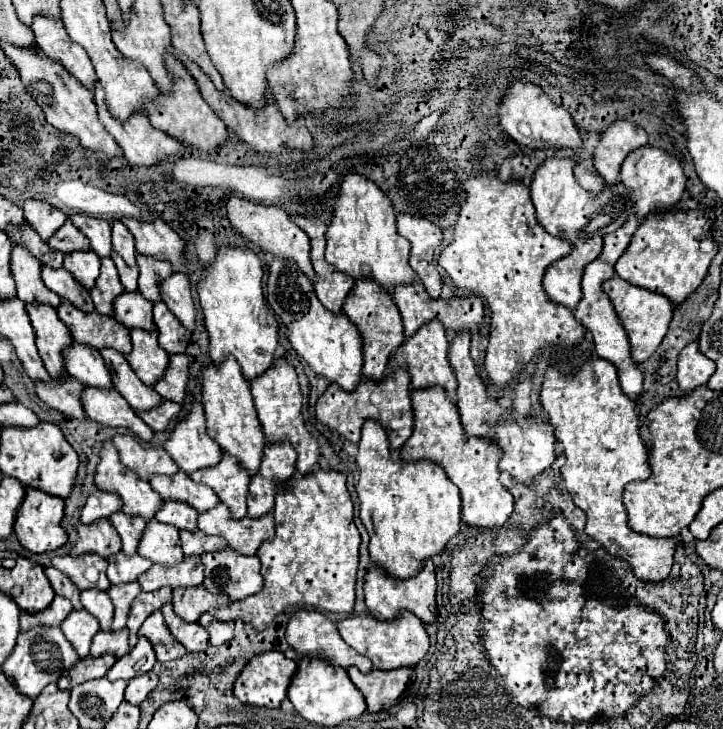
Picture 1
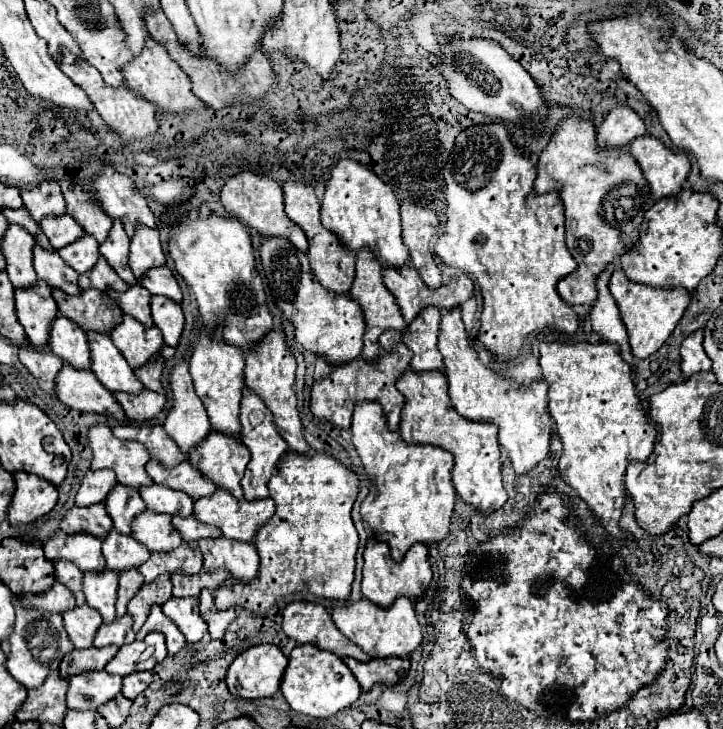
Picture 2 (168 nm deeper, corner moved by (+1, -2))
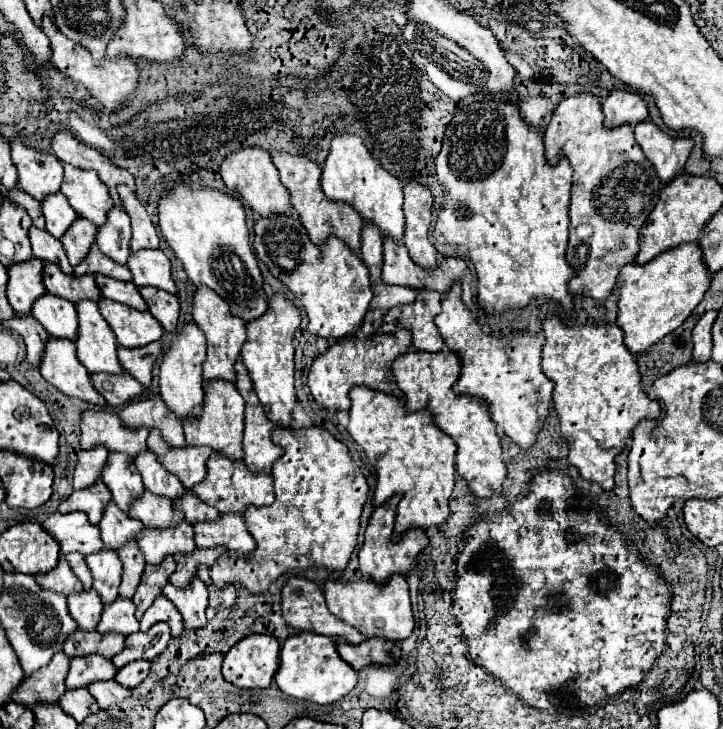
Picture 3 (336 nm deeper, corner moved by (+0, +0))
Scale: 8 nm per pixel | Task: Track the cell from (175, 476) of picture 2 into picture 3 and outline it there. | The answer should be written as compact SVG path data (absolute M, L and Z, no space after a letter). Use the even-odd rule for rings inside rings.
M157 429L149 431L147 447L159 455L159 461L165 465L165 469L169 469L173 475L177 475L177 479L187 489L191 489L195 483L203 481L207 457L213 453L209 447L193 447L193 445L171 447L169 443L163 441L163 437Z

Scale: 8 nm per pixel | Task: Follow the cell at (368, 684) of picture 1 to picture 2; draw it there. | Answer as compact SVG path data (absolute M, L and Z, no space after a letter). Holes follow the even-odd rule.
M344 659L344 663L358 679L362 691L370 691L376 683L396 685L402 677L400 667L410 667L408 659L370 659L368 663L360 663L356 659Z

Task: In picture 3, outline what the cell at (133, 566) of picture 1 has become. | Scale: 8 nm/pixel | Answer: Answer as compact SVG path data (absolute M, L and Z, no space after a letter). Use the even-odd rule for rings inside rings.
M109 501L109 505L105 505L103 509L103 519L99 521L99 529L105 547L119 549L125 541L137 537L137 531L143 529L143 523L129 517L127 513L121 513L121 509L117 509L113 501Z

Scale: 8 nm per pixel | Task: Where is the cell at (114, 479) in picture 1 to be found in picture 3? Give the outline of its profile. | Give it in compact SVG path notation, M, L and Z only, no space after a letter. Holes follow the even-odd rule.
M87 409L81 413L81 447L105 445L109 451L121 451L129 457L145 451L147 427L125 427L117 413Z

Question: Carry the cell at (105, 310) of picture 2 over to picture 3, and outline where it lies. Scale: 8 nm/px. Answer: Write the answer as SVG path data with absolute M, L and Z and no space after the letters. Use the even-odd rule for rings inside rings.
M45 263L43 265L43 283L45 289L57 297L65 297L69 301L81 301L81 299L95 299L99 301L99 289L95 285L95 277L91 273L85 273L83 277L67 275L57 265Z

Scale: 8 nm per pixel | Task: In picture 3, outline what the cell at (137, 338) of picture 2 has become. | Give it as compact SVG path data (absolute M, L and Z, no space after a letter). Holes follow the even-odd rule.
M101 299L99 311L113 329L119 345L143 347L163 335L161 323L149 311L137 311L111 299Z

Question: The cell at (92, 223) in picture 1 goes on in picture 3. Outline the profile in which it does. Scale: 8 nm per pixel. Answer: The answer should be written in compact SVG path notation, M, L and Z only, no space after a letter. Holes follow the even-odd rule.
M65 165L61 193L67 197L69 205L77 211L77 215L93 221L95 225L105 223L107 209L113 207L107 185L101 183L97 173L93 173L91 169Z

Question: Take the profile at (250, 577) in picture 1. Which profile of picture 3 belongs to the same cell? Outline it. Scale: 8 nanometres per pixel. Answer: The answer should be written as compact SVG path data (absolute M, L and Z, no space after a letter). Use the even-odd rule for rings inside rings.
M223 513L223 517L219 515L219 519L213 523L209 521L195 523L193 529L195 529L195 545L201 549L225 545L237 555L249 555L255 549L255 541L247 533L241 513Z

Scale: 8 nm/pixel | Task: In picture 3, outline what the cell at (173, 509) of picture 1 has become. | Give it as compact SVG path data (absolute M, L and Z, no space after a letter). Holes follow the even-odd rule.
M145 449L143 453L139 453L135 457L135 465L143 477L143 485L147 491L169 499L181 497L181 493L185 493L185 487L181 485L181 481L159 463L159 457L151 449Z

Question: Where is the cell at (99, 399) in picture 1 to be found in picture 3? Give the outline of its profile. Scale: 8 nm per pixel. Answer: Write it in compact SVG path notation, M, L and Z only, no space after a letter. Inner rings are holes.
M49 337L45 353L41 355L39 371L43 379L55 385L61 393L93 405L105 405L91 385L89 371L81 365L81 361L77 361L75 343L71 339Z

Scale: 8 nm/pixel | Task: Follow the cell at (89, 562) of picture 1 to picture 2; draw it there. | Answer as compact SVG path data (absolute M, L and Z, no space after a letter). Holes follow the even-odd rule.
M58 531L44 545L44 555L48 561L72 561L82 573L94 571L102 573L106 569L106 559L102 555L102 541L88 533L68 535Z

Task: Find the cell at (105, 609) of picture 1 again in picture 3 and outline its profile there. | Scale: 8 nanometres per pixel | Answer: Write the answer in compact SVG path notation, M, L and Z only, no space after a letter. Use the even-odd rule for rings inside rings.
M101 549L99 553L91 553L85 557L91 573L93 573L93 589L101 595L103 603L109 605L113 597L117 597L117 589L121 583L121 559L113 549Z

